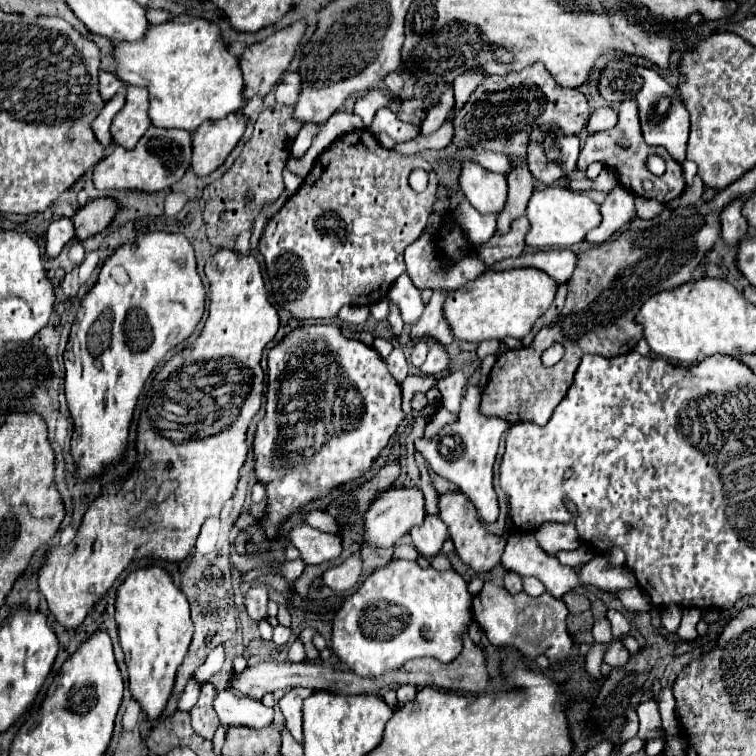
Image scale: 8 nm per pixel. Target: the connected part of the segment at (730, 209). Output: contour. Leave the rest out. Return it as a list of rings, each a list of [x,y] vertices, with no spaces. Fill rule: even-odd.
[[[735,198],[733,202],[729,202],[727,208],[723,208],[721,212],[721,230],[723,230],[723,238],[727,244],[737,246],[739,240],[747,234],[747,220],[741,216],[741,206],[743,206],[743,198]]]

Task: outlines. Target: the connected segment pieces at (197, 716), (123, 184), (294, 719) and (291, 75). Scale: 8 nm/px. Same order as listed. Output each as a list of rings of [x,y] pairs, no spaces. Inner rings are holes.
[[[203,684],[201,686],[201,694],[199,694],[199,700],[197,704],[191,708],[191,726],[193,730],[203,736],[205,740],[211,740],[215,730],[219,728],[219,718],[215,716],[215,710],[213,710],[213,698],[215,698],[215,686],[213,684]]]
[[[151,126],[133,150],[115,146],[115,150],[103,158],[93,170],[93,182],[97,190],[119,192],[159,192],[179,182],[191,162],[191,134],[185,130],[159,130]]]
[[[293,688],[289,690],[281,700],[279,700],[279,708],[285,716],[285,726],[287,730],[291,732],[291,736],[301,744],[303,742],[303,730],[301,730],[301,706],[303,706],[303,700],[311,694],[313,690],[309,688]]]
[[[285,72],[283,78],[279,80],[277,88],[275,88],[277,102],[291,106],[291,104],[297,102],[299,92],[301,92],[301,78],[299,78],[299,74],[297,72]]]

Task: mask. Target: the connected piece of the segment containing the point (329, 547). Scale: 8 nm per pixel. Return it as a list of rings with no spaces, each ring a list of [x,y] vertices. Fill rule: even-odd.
[[[307,524],[293,526],[287,536],[291,544],[301,552],[301,560],[305,564],[321,564],[325,560],[335,560],[341,554],[339,536],[319,532]]]

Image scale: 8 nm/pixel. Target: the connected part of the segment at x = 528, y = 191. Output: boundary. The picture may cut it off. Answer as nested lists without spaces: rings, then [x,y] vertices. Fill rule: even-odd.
[[[511,162],[509,166],[511,166],[511,170],[507,174],[507,184],[509,184],[507,202],[505,202],[505,208],[501,210],[501,214],[497,218],[497,232],[499,234],[505,234],[509,230],[509,224],[525,212],[527,202],[533,194],[533,188],[535,188],[533,186],[535,178],[527,170],[527,164],[523,164],[523,162],[513,164]]]

